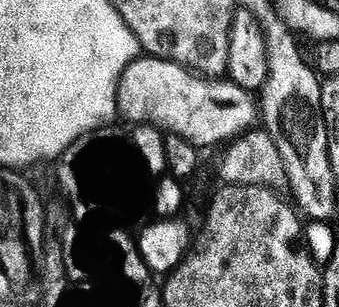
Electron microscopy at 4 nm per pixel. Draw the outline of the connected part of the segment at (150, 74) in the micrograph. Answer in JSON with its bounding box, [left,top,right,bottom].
[119,56,260,148]

